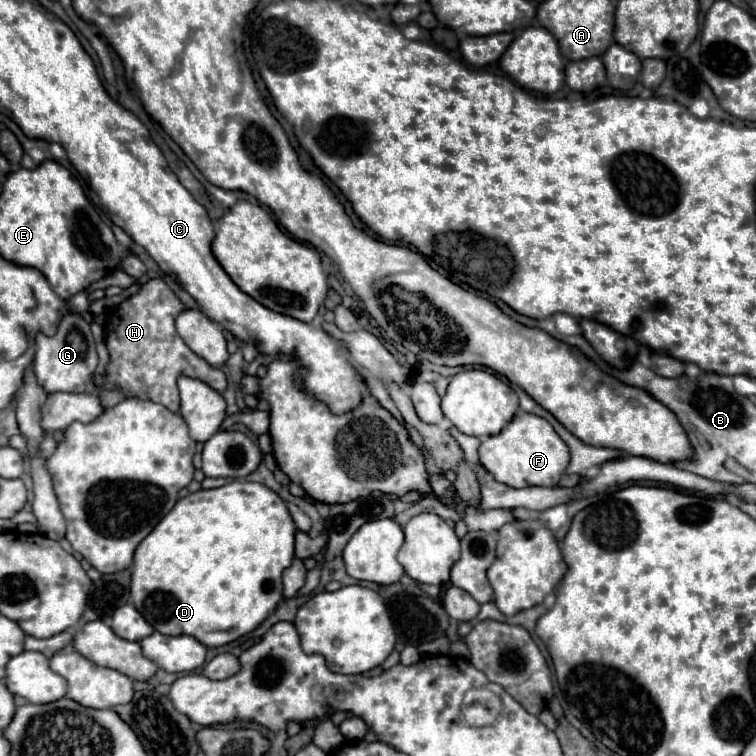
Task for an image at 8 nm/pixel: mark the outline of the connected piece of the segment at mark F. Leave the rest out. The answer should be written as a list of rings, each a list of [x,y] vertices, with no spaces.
[[[517,412],[507,428],[499,434],[489,436],[479,448],[481,464],[493,474],[497,482],[503,482],[513,488],[525,486],[557,486],[559,478],[565,474],[565,466],[569,466],[569,446],[561,442],[557,432],[545,422],[545,418]]]

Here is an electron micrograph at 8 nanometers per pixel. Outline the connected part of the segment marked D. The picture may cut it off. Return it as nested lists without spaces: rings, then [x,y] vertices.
[[[233,480],[233,482],[227,482],[221,488],[215,488],[215,490],[199,490],[199,492],[193,492],[193,494],[181,498],[175,504],[175,508],[137,546],[133,568],[131,568],[131,582],[133,582],[131,598],[133,598],[133,604],[143,614],[143,618],[157,632],[161,632],[165,636],[189,634],[189,636],[197,638],[201,644],[205,644],[205,646],[223,646],[223,644],[229,644],[229,642],[233,642],[233,640],[237,640],[237,638],[253,632],[263,620],[267,620],[267,616],[275,610],[275,606],[283,598],[281,574],[283,574],[285,568],[289,568],[289,562],[293,562],[293,558],[295,558],[295,532],[297,532],[297,526],[295,526],[295,522],[293,522],[293,518],[291,518],[291,514],[287,510],[287,504],[279,498],[277,492],[273,492],[265,484]]]

